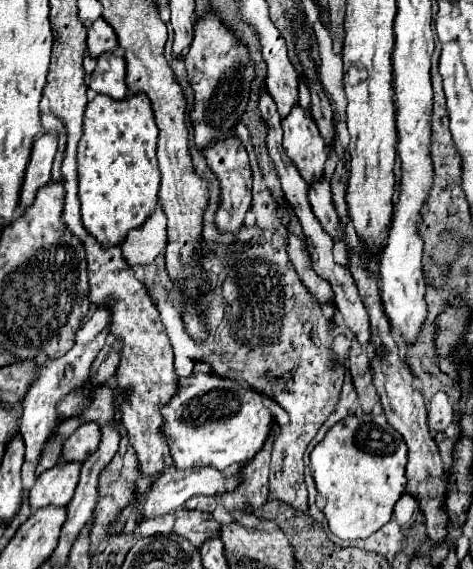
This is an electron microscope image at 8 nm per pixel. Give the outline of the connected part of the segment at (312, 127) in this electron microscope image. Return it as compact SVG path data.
M296 103L286 117L282 117L284 149L298 167L306 183L322 177L324 163L328 159L326 143L312 119L312 115Z

